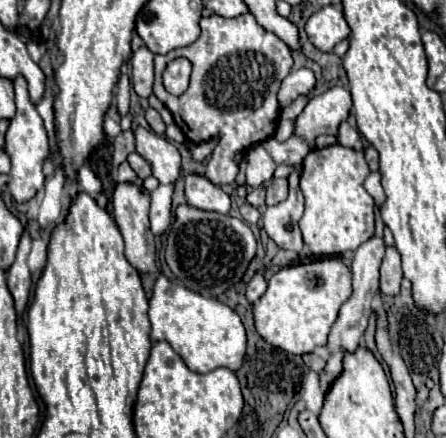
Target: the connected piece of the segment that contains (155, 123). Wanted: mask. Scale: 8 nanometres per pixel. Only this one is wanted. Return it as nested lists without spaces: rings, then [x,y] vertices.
[[[148,108],[148,110],[146,110],[146,120],[148,120],[150,128],[152,128],[156,134],[164,134],[166,124],[164,124],[162,116],[160,116],[160,114],[158,114],[154,108]]]

